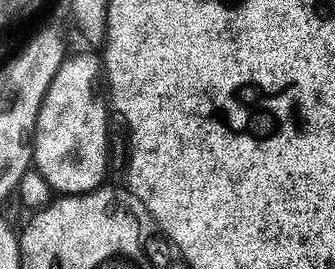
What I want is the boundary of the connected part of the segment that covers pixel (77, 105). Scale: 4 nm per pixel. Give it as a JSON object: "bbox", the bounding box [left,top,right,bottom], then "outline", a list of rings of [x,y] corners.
{"bbox":[33,54,109,197],"outline":[[[94,54],[79,55],[76,59],[68,58],[60,67],[57,77],[51,83],[51,87],[47,91],[47,95],[43,99],[43,108],[39,114],[39,120],[35,126],[35,137],[33,140],[33,167],[34,170],[41,173],[41,177],[45,177],[45,181],[49,181],[52,192],[58,193],[63,197],[70,197],[73,195],[89,195],[92,191],[98,191],[104,186],[103,178],[107,175],[107,111],[109,115],[109,107],[103,99],[99,96],[99,87],[101,91],[101,63]]]}

